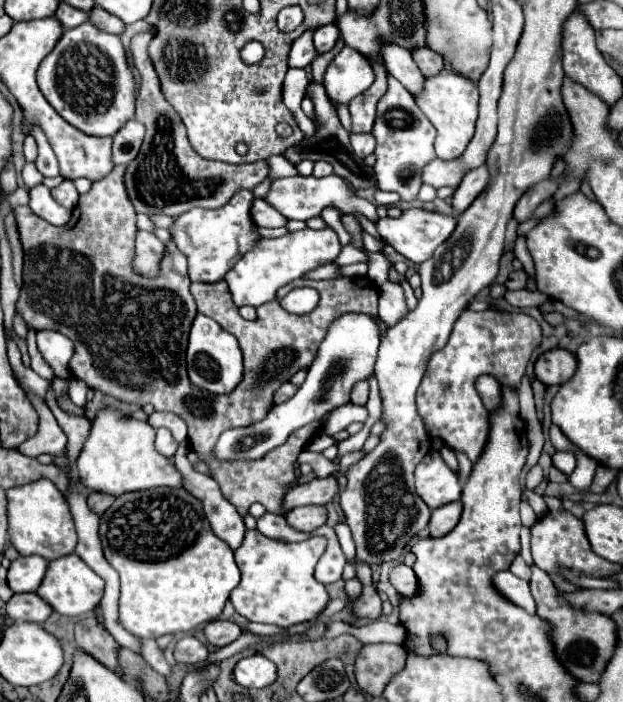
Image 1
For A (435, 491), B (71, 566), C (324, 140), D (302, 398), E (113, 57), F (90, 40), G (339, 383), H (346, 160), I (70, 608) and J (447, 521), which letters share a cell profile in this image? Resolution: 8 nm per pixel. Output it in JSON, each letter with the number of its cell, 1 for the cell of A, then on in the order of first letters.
{"A":1,"B":2,"C":3,"D":4,"E":5,"F":5,"G":4,"H":3,"I":2,"J":6}

